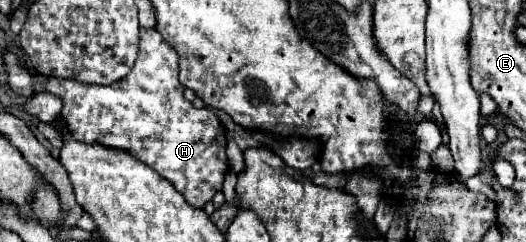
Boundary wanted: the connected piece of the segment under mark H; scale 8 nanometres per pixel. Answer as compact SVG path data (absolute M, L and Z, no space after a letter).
M142 28L136 64L120 84L98 86L50 78L46 90L62 98L62 118L78 142L126 150L172 182L190 206L204 208L222 190L228 172L224 124L212 110L196 110L184 100L184 86L178 80L178 54L154 28Z

